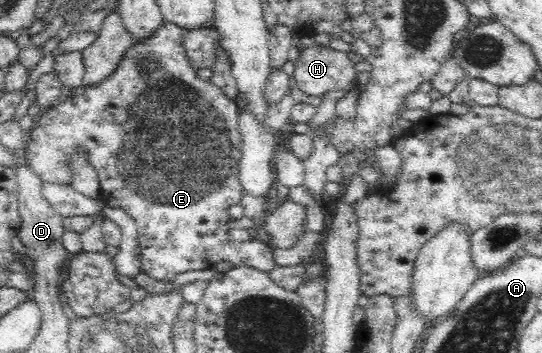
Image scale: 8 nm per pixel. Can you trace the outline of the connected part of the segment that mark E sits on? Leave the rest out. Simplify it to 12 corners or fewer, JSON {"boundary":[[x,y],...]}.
{"boundary":[[163,22],[35,118],[26,159],[135,221],[171,282],[272,248],[230,242],[240,108]]}

